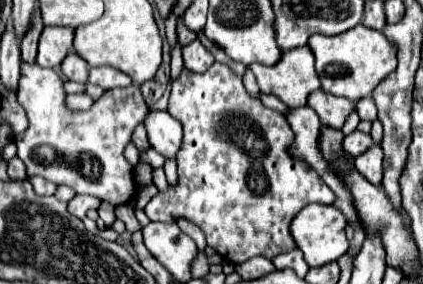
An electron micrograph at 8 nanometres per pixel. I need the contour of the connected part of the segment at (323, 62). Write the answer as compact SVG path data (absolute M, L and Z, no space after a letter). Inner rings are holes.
M363 24L337 36L313 34L307 46L315 56L315 70L321 80L321 90L327 90L335 96L343 96L351 102L371 96L375 86L397 68L395 46L387 42L387 38L381 32L371 30Z

